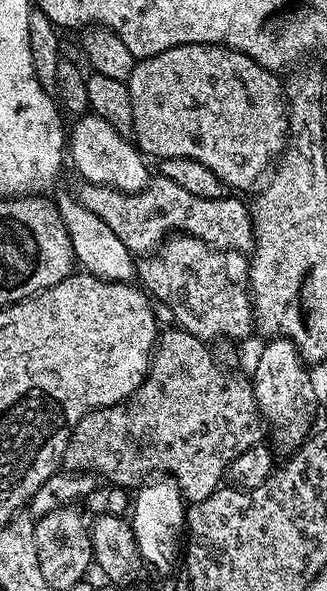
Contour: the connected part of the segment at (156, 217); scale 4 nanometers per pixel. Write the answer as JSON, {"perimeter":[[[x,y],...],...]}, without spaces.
{"perimeter":[[[161,174],[141,192],[120,192],[87,182],[79,186],[81,188],[74,192],[76,199],[87,210],[98,214],[133,254],[151,254],[173,234],[193,236],[214,248],[231,252],[247,253],[251,249],[252,214],[249,205],[235,200],[235,195],[227,194],[220,200],[194,197]]]}

